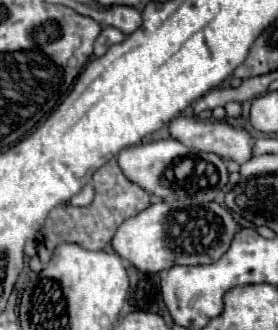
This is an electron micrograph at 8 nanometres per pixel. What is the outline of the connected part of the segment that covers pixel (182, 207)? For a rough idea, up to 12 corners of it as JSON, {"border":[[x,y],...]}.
{"border":[[160,201],[112,247],[140,273],[216,263],[240,229],[216,201]]}

